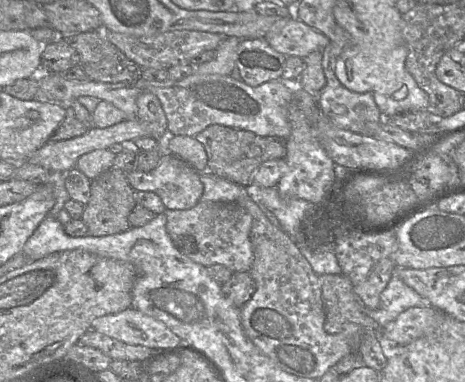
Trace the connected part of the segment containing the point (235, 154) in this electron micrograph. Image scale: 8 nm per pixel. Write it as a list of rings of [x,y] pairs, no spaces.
[[[214,124],[208,126],[194,137],[205,148],[208,161],[207,171],[218,177],[248,187],[253,183],[255,172],[263,162],[261,158],[254,156],[251,151],[256,136],[257,135],[250,131]]]

